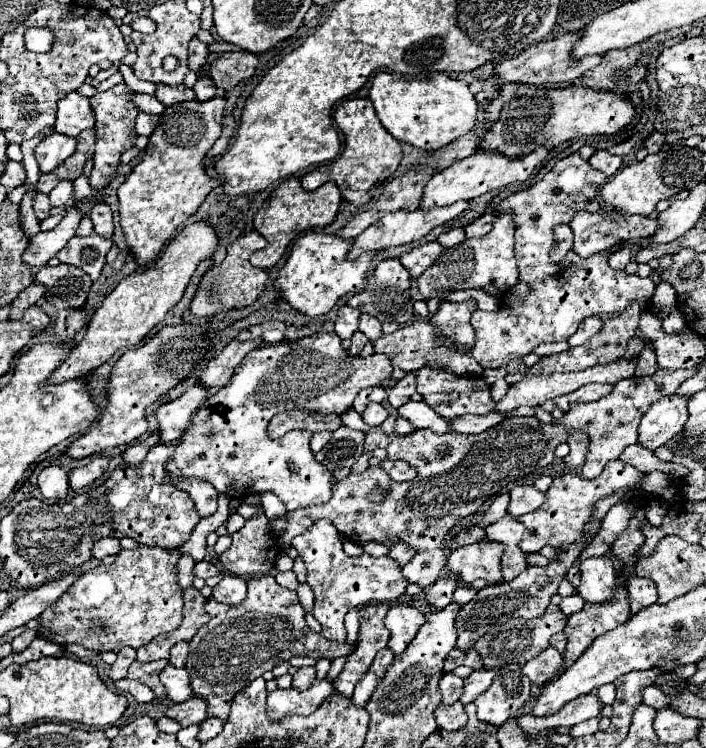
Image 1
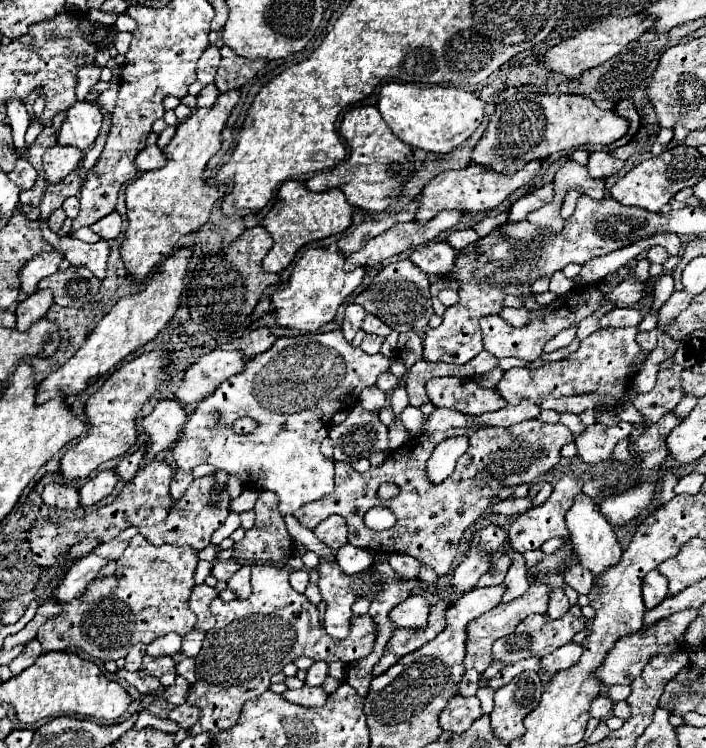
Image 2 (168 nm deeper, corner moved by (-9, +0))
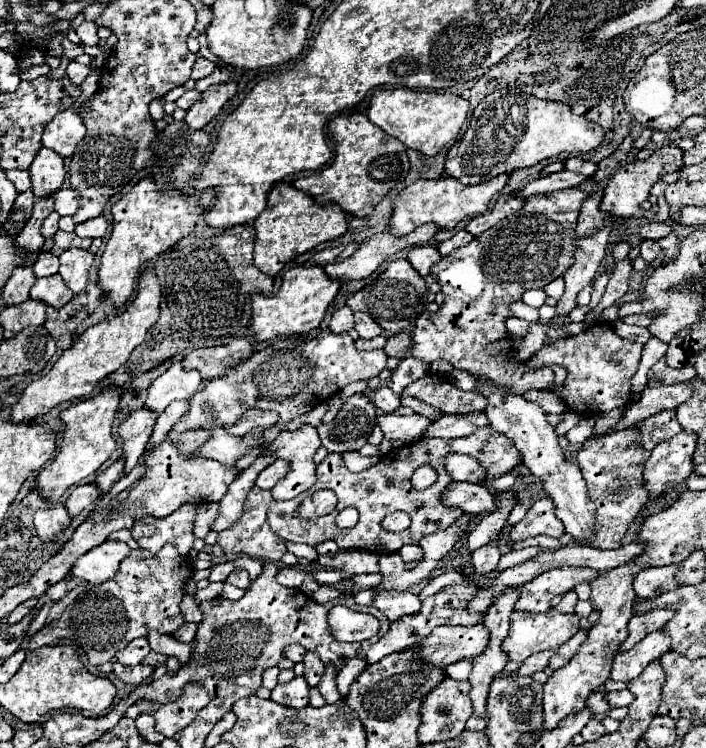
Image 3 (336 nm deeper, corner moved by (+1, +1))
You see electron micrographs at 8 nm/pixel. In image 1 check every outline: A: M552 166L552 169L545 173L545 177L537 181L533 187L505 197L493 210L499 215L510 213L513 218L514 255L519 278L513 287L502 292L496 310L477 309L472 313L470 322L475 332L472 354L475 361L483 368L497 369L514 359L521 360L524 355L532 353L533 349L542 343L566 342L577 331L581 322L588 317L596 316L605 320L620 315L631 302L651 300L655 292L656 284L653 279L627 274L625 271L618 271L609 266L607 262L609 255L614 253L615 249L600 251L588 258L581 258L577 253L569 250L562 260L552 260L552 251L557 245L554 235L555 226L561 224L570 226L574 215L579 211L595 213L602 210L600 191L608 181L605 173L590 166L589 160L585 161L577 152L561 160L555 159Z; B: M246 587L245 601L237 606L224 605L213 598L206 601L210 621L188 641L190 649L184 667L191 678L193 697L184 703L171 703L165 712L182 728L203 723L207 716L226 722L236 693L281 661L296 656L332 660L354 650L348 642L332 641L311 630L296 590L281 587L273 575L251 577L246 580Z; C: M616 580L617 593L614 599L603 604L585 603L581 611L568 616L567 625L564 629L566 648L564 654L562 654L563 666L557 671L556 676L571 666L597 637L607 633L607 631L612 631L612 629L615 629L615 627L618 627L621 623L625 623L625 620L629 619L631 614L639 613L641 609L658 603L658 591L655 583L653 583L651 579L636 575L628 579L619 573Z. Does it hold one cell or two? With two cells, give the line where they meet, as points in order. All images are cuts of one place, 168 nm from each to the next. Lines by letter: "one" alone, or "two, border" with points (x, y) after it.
A: one
B: two, border (193, 696), (198, 696), (205, 701), (209, 715)
C: two, border (628, 579), (623, 587), (631, 613)

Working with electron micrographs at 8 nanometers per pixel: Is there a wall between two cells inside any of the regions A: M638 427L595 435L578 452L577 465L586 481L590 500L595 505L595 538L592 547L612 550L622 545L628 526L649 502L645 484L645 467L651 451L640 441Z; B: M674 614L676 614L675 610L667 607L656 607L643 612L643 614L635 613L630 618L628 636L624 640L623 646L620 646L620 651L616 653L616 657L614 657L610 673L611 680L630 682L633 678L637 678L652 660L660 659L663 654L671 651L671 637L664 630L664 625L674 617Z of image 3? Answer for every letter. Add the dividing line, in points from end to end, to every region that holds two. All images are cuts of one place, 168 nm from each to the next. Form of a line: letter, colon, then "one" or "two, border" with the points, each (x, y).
A: one
B: two, border (663, 627), (648, 633), (629, 649), (620, 651)

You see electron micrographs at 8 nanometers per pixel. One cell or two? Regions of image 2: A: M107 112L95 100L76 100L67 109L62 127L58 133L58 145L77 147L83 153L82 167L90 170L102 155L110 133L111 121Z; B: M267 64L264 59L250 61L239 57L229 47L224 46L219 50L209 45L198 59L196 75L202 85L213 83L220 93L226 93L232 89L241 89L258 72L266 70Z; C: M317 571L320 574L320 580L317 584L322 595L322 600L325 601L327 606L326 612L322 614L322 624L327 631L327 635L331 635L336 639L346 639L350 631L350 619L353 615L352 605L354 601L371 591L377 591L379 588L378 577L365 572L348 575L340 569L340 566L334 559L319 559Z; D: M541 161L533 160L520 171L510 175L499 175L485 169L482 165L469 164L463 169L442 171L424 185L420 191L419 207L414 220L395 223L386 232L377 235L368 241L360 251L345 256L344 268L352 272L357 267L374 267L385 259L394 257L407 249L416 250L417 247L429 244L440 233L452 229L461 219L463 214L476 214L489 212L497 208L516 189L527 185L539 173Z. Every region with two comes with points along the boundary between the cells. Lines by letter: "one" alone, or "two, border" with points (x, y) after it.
A: two, border (92, 103), (99, 109), (102, 123), (93, 143), (84, 152)
B: two, border (220, 50), (220, 61), (213, 77), (213, 82)
C: one
D: two, border (462, 214), (458, 210), (444, 209), (424, 224), (419, 224), (412, 220)

